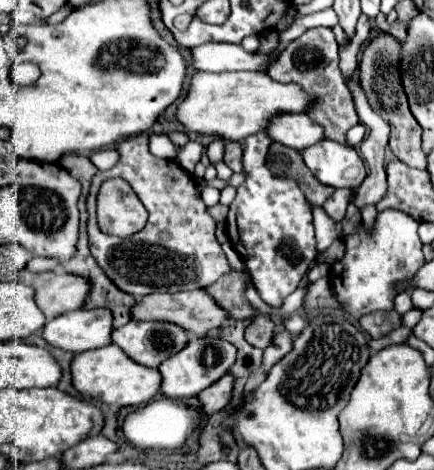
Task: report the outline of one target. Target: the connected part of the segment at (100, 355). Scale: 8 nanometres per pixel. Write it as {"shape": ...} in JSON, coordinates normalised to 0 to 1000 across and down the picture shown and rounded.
{"shape":[[[267,732],[221,740],[221,745],[198,745],[166,766],[166,817],[171,817],[171,826],[184,838],[207,843],[207,847],[230,851],[230,855],[244,855],[244,860],[267,860],[267,864],[341,860],[369,834],[369,813],[373,813],[373,800],[364,787],[332,783],[327,774],[309,770]]]}

